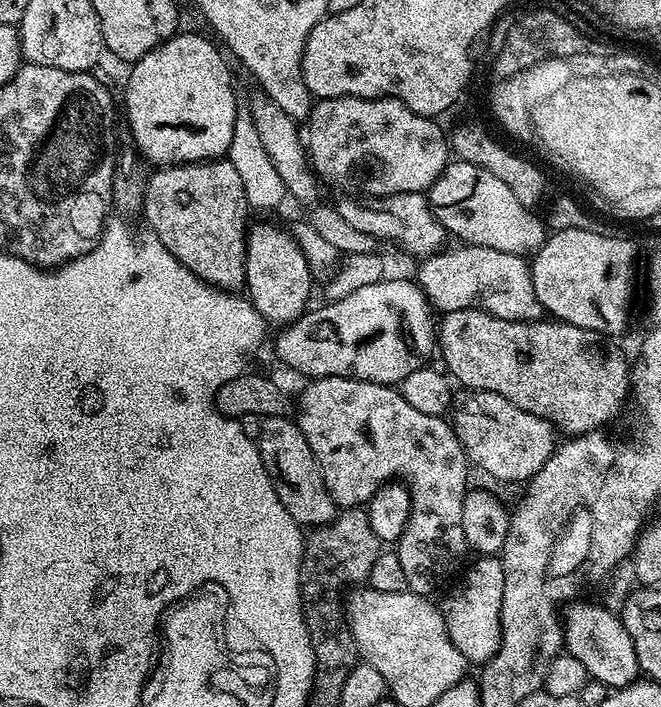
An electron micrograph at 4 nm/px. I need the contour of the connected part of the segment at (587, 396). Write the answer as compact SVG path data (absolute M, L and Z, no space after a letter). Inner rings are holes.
M481 308L445 312L442 319L448 328L452 328L452 320L460 320L460 328L464 328L464 332L456 332L456 340L452 340L452 332L438 332L439 359L445 360L448 352L456 356L456 369L450 376L457 385L502 394L514 406L546 418L561 433L568 432L564 434L569 437L601 431L627 400L629 403L630 360L628 364L611 335L552 318L503 320ZM484 324L496 324L496 328L488 336L472 332Z

